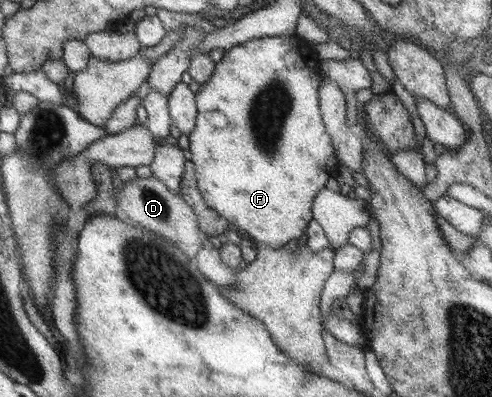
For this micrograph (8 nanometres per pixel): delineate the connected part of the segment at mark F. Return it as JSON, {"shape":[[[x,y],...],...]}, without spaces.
{"shape":[[[271,36],[253,38],[224,51],[222,58],[214,64],[213,73],[207,79],[207,83],[203,83],[194,94],[197,115],[194,119],[193,131],[188,136],[191,153],[189,161],[194,165],[197,189],[204,203],[215,214],[227,220],[239,234],[243,233],[253,243],[262,243],[273,249],[281,248],[287,241],[298,239],[302,233],[305,233],[307,222],[312,219],[313,198],[324,188],[331,177],[330,171],[333,171],[338,163],[336,153],[326,135],[318,107],[318,89],[322,79],[317,69],[317,55],[312,47],[307,49],[306,55],[299,49],[305,49],[305,43],[301,39],[293,39],[290,36]]]}

